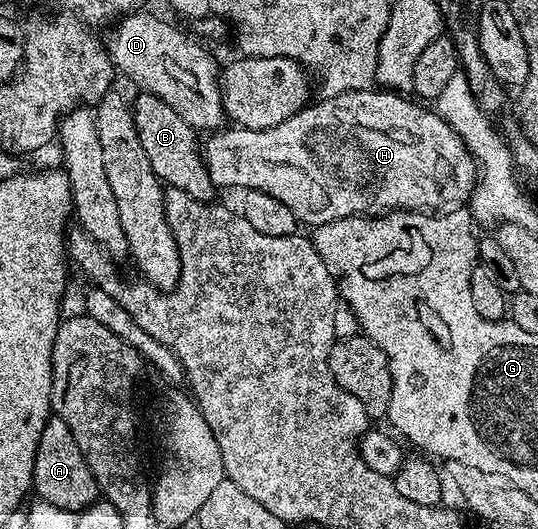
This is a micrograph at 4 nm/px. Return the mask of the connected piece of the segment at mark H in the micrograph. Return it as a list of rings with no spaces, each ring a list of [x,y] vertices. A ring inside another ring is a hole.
[[[383,88],[351,90],[319,101],[303,106],[290,120],[282,120],[274,128],[221,128],[209,133],[205,142],[203,139],[202,153],[213,187],[240,186],[266,192],[274,200],[282,200],[294,212],[297,223],[305,222],[308,228],[336,218],[379,216],[394,210],[444,212],[469,201],[478,181],[477,161],[458,132],[435,109],[427,110],[427,105]]]

